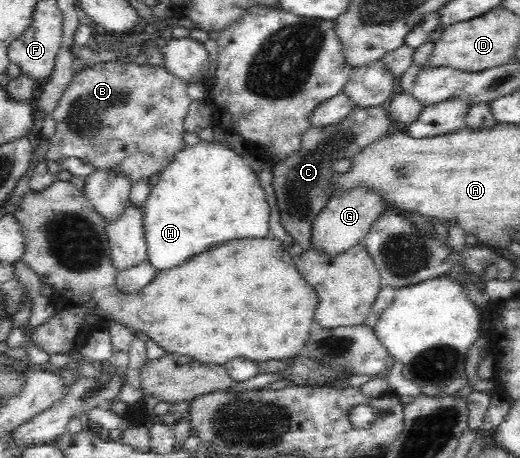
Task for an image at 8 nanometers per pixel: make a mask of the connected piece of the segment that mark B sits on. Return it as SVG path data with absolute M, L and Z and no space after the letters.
M99 62L74 74L53 110L55 133L50 139L46 161L57 161L66 157L78 157L97 169L116 169L126 175L133 184L139 179L148 179L161 173L171 161L177 149L185 144L183 120L187 115L191 97L187 94L184 80L169 73L163 66L131 63Z

